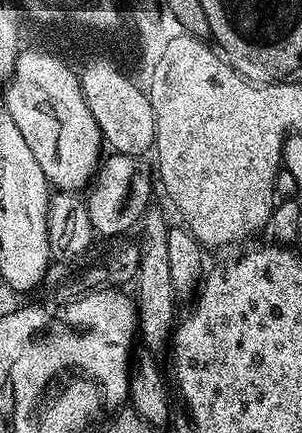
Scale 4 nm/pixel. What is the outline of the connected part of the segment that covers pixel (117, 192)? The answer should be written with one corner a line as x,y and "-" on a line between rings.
114,152
108,155
86,191
85,203
92,231
96,235
104,234
104,239
110,240
125,235
123,233
146,212
147,206
152,205
153,174
147,171
142,157

